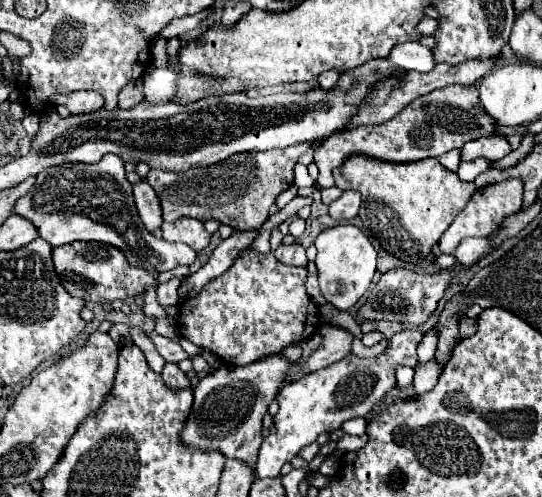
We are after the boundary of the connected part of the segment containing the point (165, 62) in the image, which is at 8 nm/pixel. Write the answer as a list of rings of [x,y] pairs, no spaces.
[[[157,37],[153,46],[151,52],[155,57],[155,60],[153,60],[155,68],[169,69],[172,66],[172,62],[169,61],[166,51],[167,40],[163,37]]]

